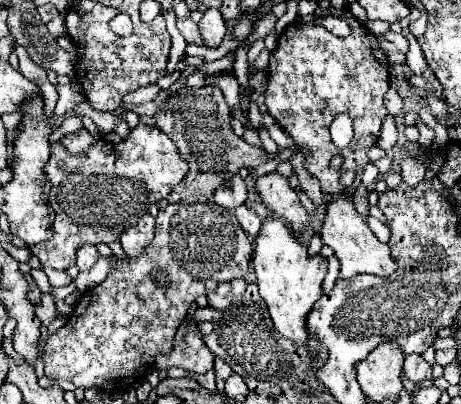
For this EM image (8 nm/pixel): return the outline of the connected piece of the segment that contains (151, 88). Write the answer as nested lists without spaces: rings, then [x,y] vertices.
[[[151,84],[145,87],[140,87],[134,92],[127,93],[123,97],[122,101],[139,101],[140,103],[145,103],[154,100],[158,96],[159,92],[159,87],[157,87],[155,84]]]

